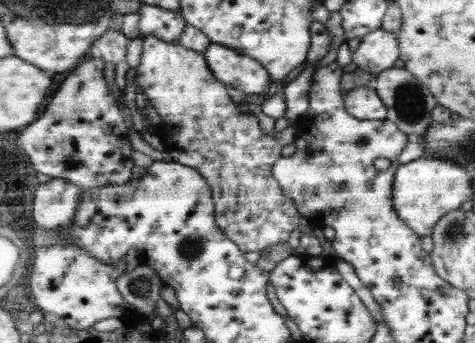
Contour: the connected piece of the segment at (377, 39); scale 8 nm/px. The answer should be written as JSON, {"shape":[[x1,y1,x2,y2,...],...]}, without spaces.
{"shape":[[382,28,366,34,355,52,352,52,352,64,358,69,377,75,392,69,396,60,401,58,398,34]]}

